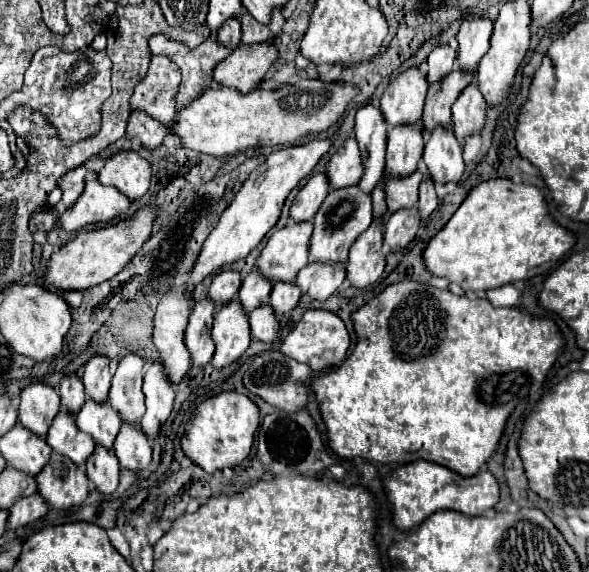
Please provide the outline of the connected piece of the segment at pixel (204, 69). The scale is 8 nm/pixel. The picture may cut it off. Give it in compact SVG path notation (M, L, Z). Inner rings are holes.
M157 34L149 40L149 48L153 54L165 54L169 60L173 60L181 68L183 80L181 80L181 88L177 94L177 108L183 108L185 104L189 104L189 100L195 100L201 92L205 92L205 88L209 88L213 82L213 68L217 66L217 62L221 62L223 58L229 56L229 48L219 44L213 36L205 42L201 42L197 48L189 48L183 42L175 42L163 34Z

